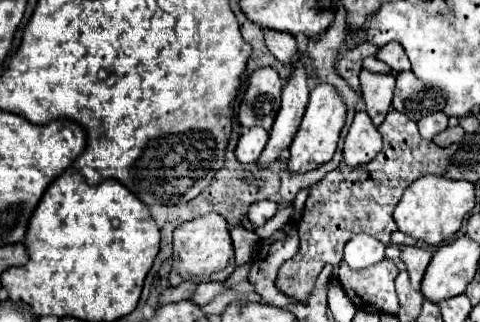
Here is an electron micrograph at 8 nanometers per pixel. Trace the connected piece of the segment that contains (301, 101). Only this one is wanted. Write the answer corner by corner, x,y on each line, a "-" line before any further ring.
296,63
296,71
290,77
290,81
282,89
282,107
278,111
278,117
270,129
270,139
268,145
264,147
258,165
260,167
270,167
282,153
282,149
288,149
298,125
302,121
304,109
308,105
308,75
302,67
302,63

